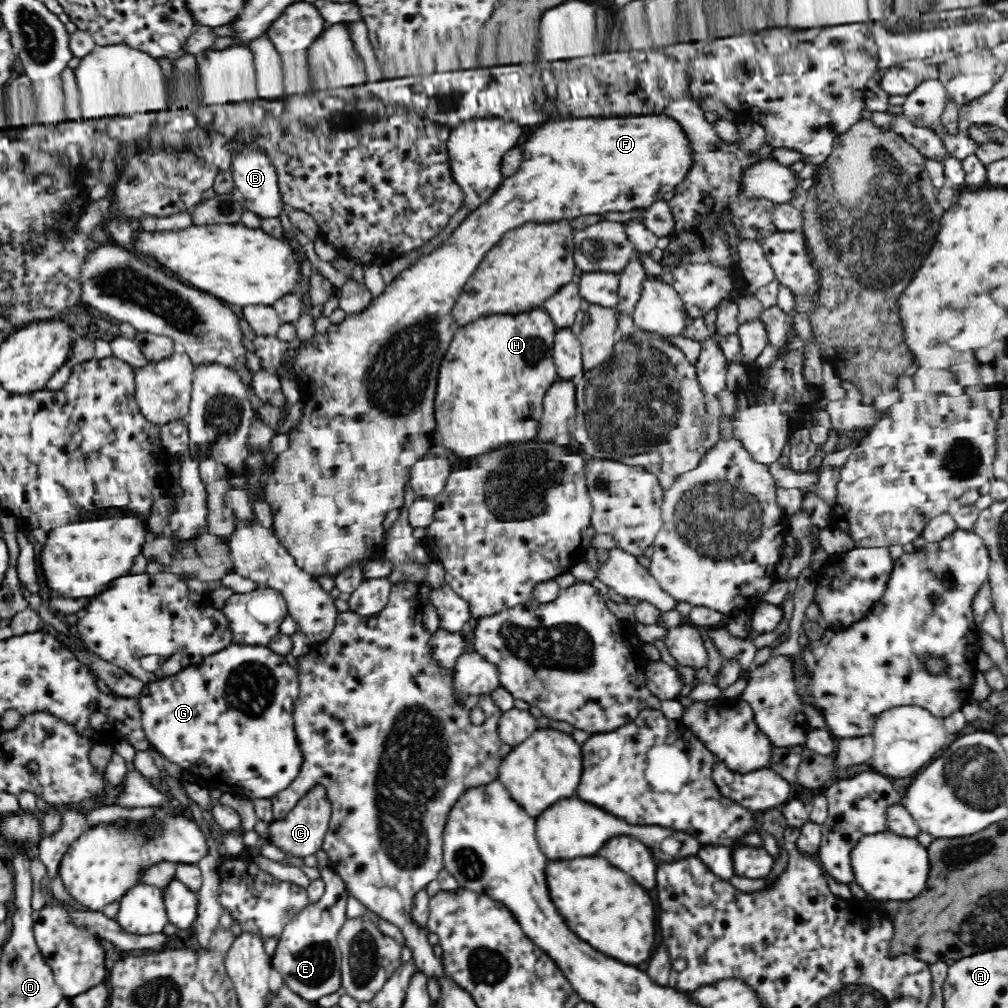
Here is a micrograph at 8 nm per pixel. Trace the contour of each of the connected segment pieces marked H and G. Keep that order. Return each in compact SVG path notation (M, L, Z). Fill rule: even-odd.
M538 306L518 314L490 314L462 326L454 326L453 337L438 370L434 396L435 430L450 455L472 458L507 444L537 436L546 391L558 378L553 348L557 326L550 314Z
M232 643L230 646L215 652L214 654L205 656L198 664L190 664L181 671L175 672L173 675L162 677L157 681L144 684L140 694L138 694L140 710L142 713L142 727L150 744L164 758L168 759L176 765L182 767L183 772L189 773L198 781L200 785L204 785L210 790L220 790L223 793L232 795L244 795L248 799L272 799L280 792L287 790L294 780L298 779L300 768L304 763L304 754L298 741L298 736L294 732L294 699L298 696L297 690L299 678L295 668L286 660L285 655L278 654L265 646L260 645L239 645ZM256 706L256 718L248 716L248 708Z

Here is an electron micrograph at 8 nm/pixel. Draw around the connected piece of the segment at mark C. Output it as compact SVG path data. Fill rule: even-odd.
M322 785L314 786L306 799L300 800L284 820L268 823L266 830L267 843L276 846L284 857L303 858L322 849L321 842L324 838L330 820L330 807L326 800L326 791Z

